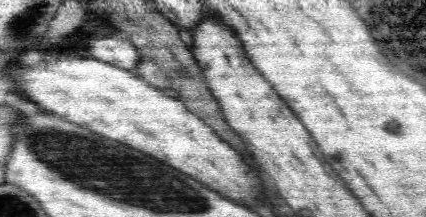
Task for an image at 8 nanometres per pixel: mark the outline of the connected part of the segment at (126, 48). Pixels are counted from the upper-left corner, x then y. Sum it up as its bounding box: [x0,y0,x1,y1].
[89,39,141,69]

